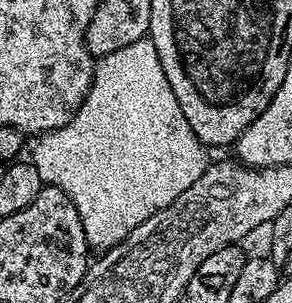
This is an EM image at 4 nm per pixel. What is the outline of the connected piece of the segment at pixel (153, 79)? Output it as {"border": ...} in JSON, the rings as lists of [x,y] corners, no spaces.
{"border":[[[151,37],[134,40],[118,52],[110,52],[105,58],[95,63],[92,83],[84,103],[78,112],[62,128],[47,130],[39,135],[32,146],[30,161],[38,168],[38,176],[45,186],[62,188],[74,200],[86,240],[93,251],[103,252],[114,248],[138,224],[150,220],[162,208],[174,204],[202,172],[210,165],[209,147],[204,146],[194,136],[182,108],[178,108],[178,96],[162,72],[162,60],[158,60],[158,48],[154,48]]]}

